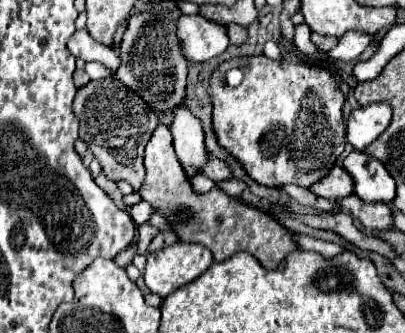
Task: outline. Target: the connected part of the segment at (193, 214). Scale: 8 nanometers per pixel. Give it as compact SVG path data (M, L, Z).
M162 123L156 127L154 135L146 145L144 167L146 177L140 187L142 199L170 219L170 223L176 227L176 235L180 237L180 241L208 247L216 261L224 261L238 251L246 251L254 255L264 269L276 269L288 253L296 251L296 243L292 243L292 233L288 233L288 229L284 229L272 215L258 211L240 199L228 197L218 187L210 189L204 195L196 195L182 165L176 159L172 133Z

